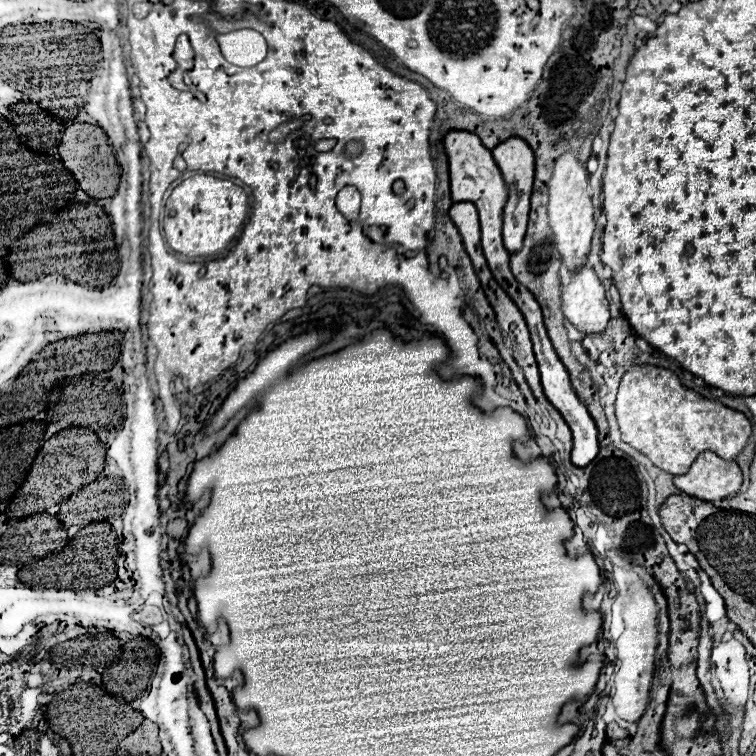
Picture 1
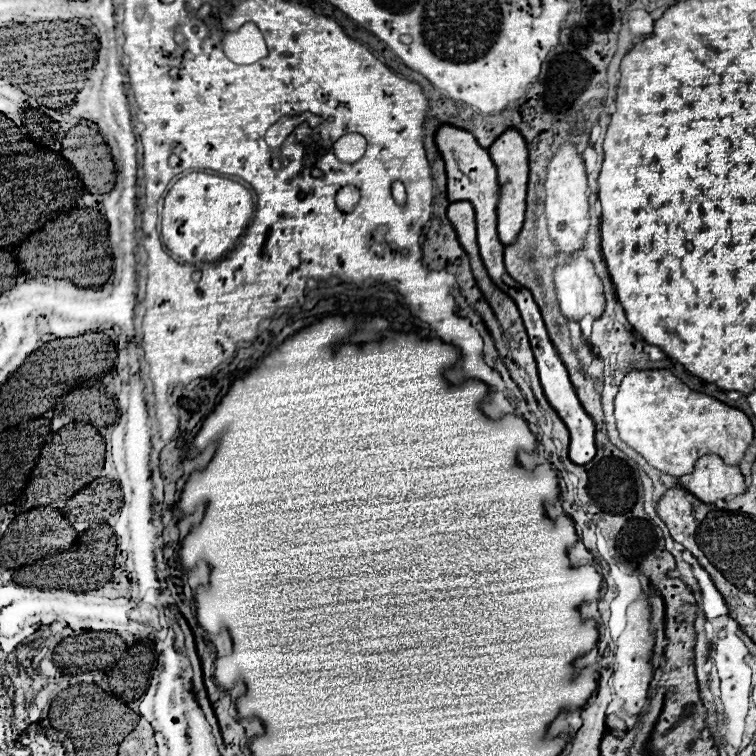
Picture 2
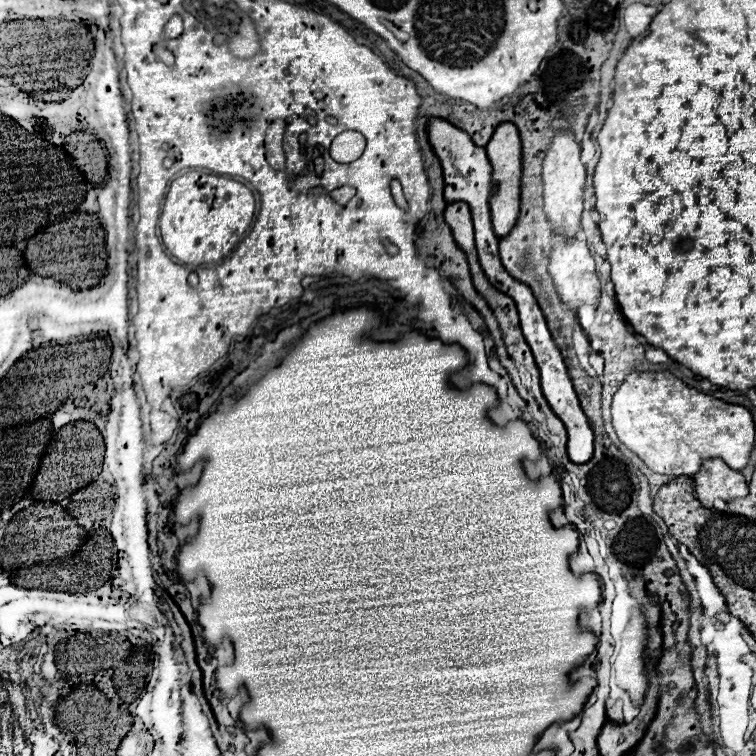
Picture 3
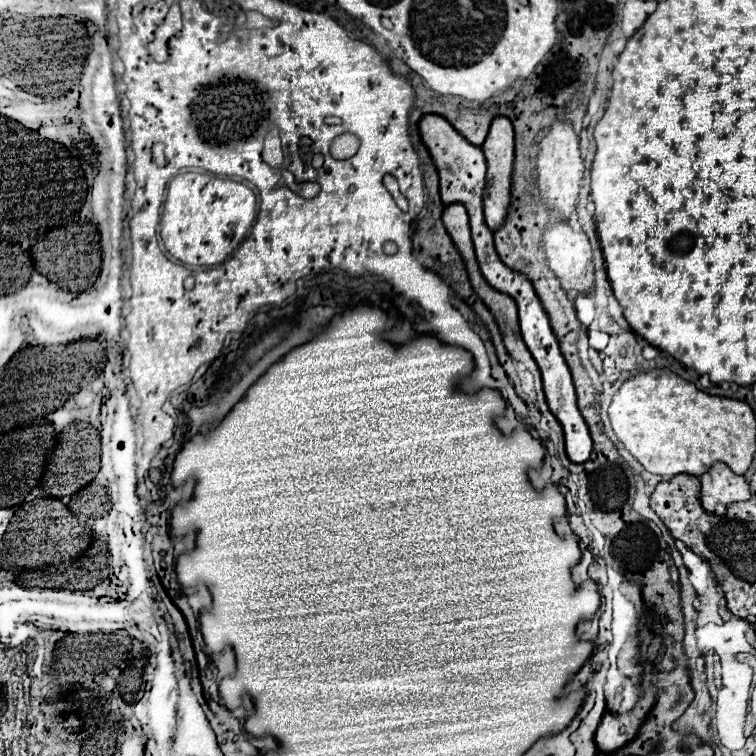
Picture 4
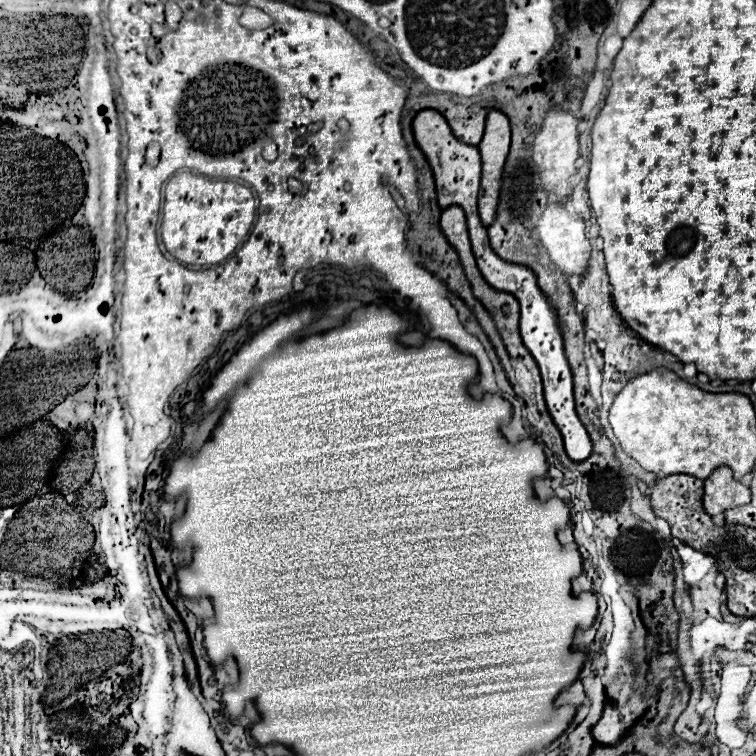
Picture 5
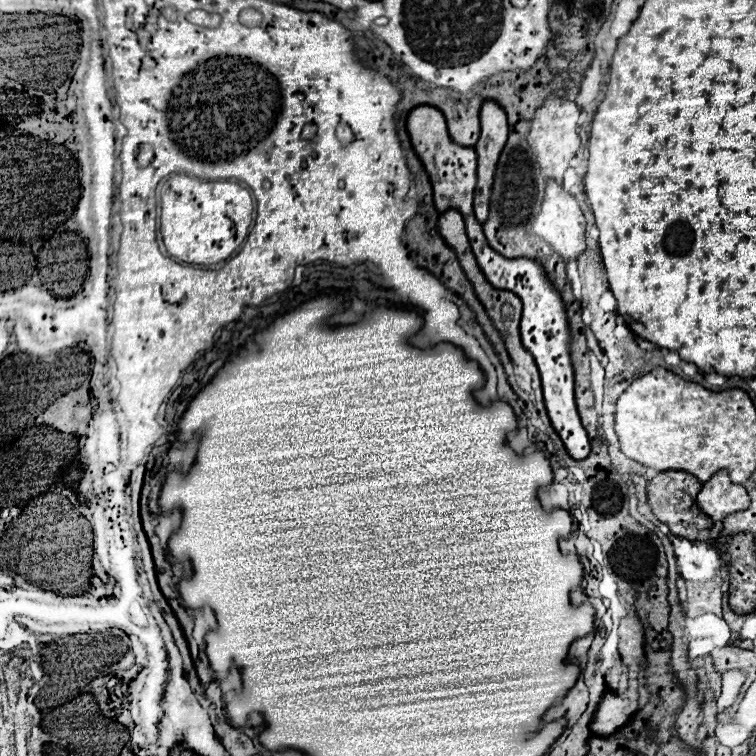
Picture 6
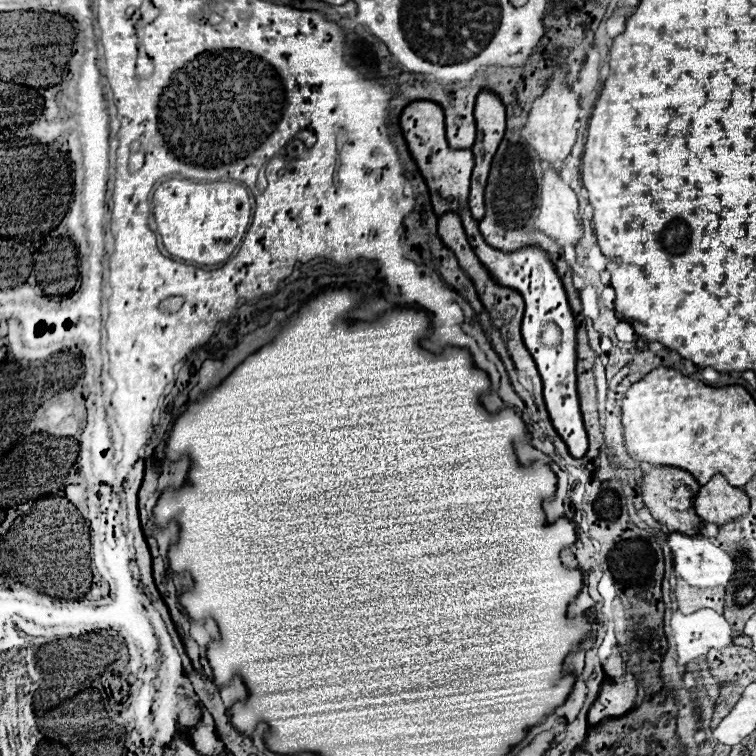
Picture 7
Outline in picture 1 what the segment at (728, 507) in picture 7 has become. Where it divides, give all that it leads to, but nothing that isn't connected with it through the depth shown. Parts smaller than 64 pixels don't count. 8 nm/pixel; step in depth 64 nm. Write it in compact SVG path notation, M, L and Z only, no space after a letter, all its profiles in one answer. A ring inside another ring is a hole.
M704 452L694 460L690 472L674 476L674 484L688 496L716 502L740 490L742 472L736 462L722 460L714 452Z

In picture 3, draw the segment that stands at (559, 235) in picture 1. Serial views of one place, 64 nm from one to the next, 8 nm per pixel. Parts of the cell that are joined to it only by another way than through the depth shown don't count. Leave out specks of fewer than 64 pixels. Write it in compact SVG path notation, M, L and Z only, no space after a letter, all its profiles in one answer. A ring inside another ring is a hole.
M558 130L550 142L550 148L542 162L542 180L544 180L544 212L552 224L552 232L564 234L568 238L576 236L580 230L580 218L584 210L582 188L586 184L584 164L580 162L580 144L574 140L570 130Z

